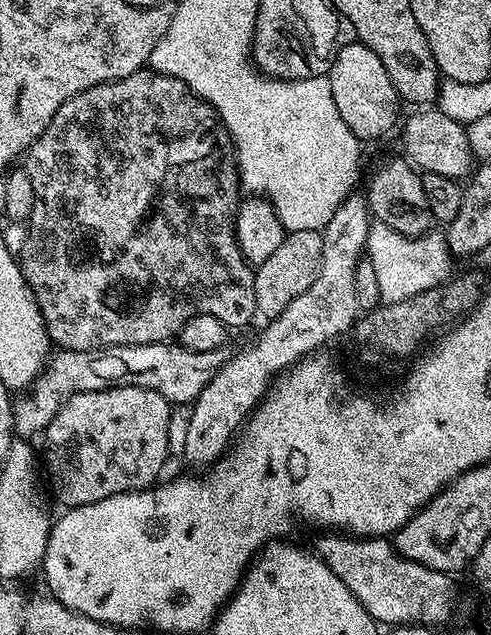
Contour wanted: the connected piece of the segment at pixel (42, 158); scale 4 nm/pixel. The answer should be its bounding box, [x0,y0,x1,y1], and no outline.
[18,69,257,351]

